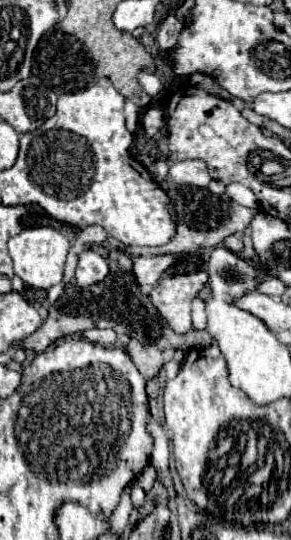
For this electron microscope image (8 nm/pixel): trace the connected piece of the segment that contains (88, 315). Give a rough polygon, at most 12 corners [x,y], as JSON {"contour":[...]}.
{"contour":[[110,251],[108,277],[68,285],[22,347],[110,327],[166,349],[168,323],[136,283],[132,257]]}

